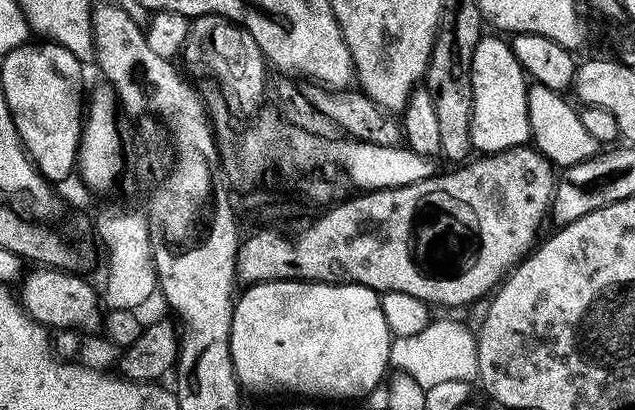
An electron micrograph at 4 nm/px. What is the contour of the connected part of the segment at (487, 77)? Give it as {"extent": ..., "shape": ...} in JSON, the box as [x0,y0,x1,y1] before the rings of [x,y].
{"extent":[470,35,532,154],"shape":[[[481,35],[480,41],[474,46],[472,73],[470,74],[470,82],[472,83],[472,147],[480,154],[491,154],[493,152],[505,152],[511,148],[522,148],[532,139],[530,118],[528,117],[529,77],[518,62],[511,43],[499,35],[491,35]]]}

